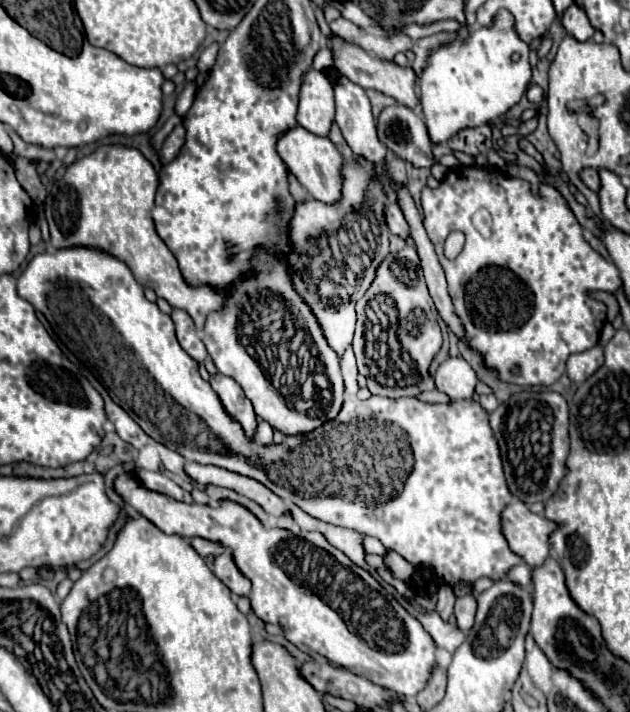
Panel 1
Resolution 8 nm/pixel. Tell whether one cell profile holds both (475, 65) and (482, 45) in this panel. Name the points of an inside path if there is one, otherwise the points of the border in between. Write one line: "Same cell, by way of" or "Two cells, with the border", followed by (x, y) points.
Same cell, by way of (478, 55)

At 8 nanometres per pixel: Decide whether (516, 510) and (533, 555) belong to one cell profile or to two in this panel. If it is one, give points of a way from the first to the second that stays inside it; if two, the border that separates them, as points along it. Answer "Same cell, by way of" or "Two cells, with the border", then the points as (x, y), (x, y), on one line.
Same cell, by way of (527, 533)

